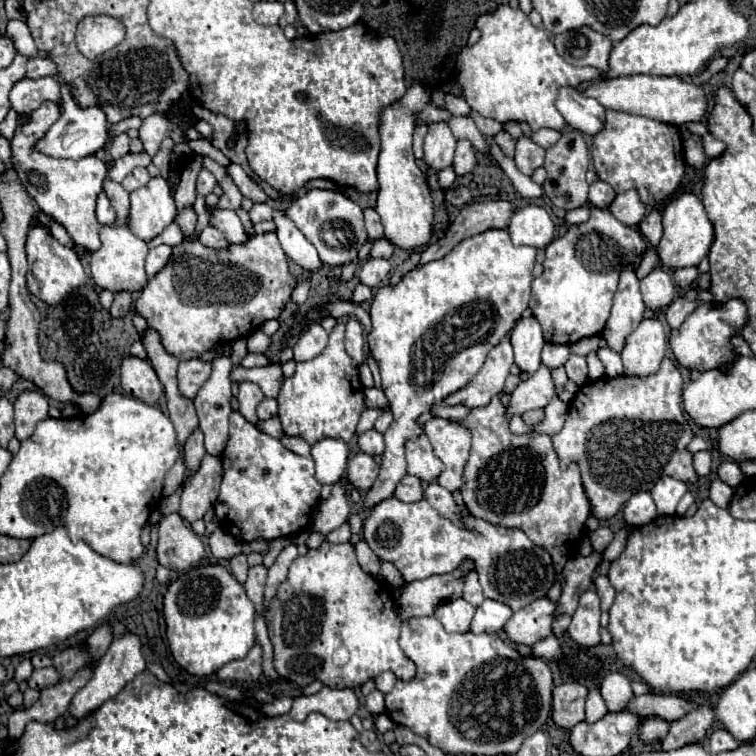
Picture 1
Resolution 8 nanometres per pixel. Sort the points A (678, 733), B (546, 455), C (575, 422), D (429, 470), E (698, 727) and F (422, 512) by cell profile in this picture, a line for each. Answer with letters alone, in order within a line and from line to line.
A E
B
C
D
F

